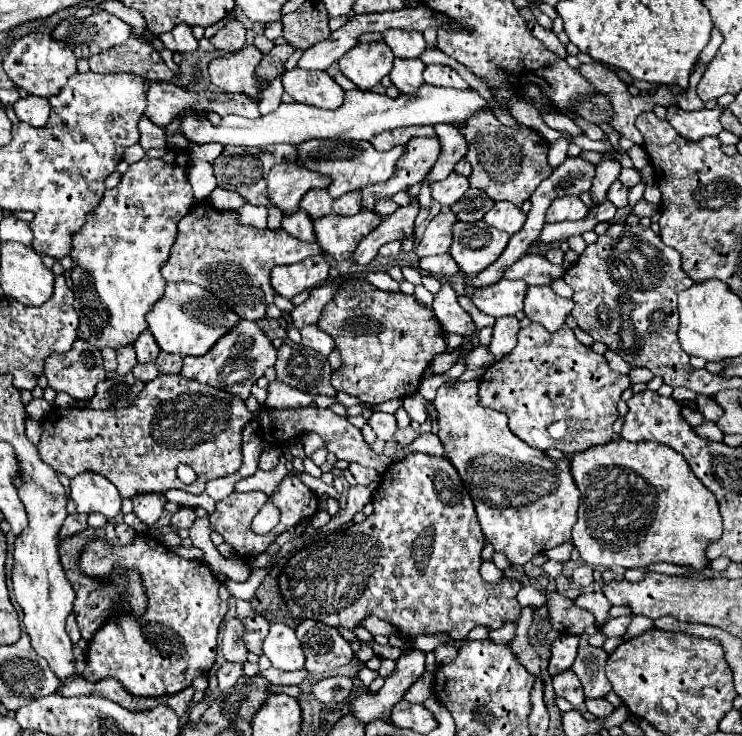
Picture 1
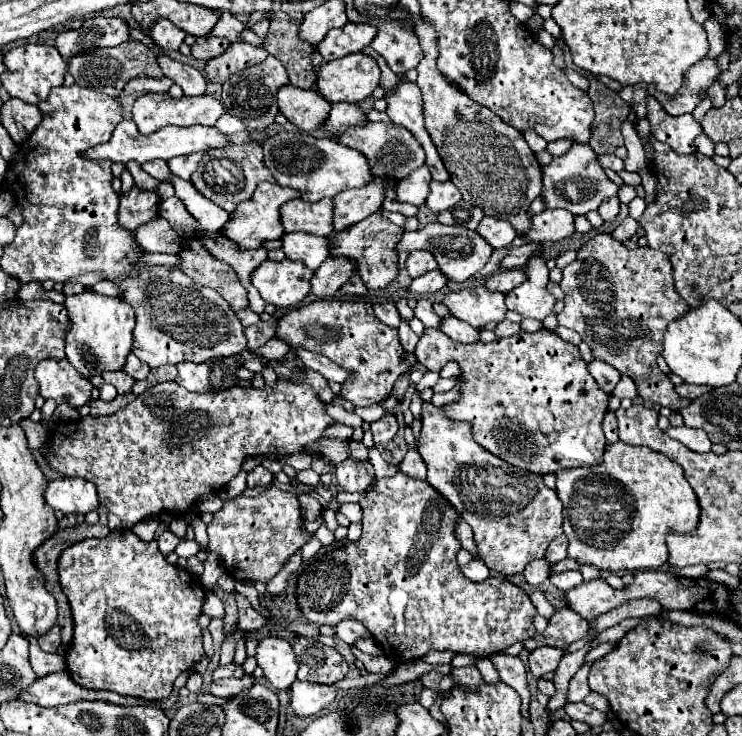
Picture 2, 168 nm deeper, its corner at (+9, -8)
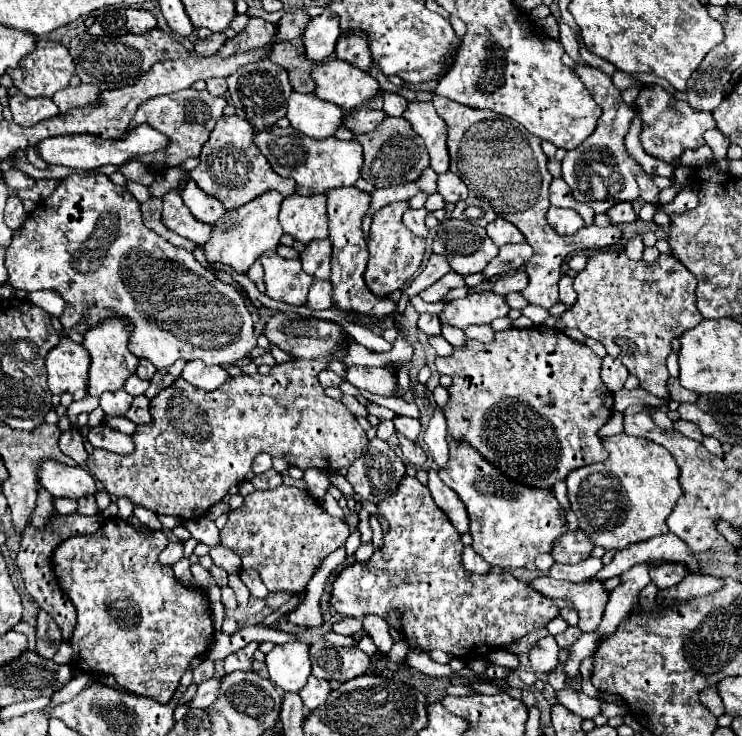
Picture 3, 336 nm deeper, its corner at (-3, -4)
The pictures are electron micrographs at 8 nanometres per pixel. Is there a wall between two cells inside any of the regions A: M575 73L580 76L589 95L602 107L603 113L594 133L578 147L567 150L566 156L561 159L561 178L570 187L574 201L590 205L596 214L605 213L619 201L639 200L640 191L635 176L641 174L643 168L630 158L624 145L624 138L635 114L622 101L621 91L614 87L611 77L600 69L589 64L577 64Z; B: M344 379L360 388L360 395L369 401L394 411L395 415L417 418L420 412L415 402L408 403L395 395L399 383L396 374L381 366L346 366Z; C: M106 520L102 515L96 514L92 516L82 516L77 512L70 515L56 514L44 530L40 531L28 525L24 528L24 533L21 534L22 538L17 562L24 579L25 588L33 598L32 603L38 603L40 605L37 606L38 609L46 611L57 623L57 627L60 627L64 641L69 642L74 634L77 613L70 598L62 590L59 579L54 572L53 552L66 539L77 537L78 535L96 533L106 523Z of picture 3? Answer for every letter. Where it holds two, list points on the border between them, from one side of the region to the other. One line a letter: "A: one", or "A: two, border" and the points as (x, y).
A: one
B: two, border (360, 390), (369, 390), (374, 394), (388, 397), (394, 395)
C: one

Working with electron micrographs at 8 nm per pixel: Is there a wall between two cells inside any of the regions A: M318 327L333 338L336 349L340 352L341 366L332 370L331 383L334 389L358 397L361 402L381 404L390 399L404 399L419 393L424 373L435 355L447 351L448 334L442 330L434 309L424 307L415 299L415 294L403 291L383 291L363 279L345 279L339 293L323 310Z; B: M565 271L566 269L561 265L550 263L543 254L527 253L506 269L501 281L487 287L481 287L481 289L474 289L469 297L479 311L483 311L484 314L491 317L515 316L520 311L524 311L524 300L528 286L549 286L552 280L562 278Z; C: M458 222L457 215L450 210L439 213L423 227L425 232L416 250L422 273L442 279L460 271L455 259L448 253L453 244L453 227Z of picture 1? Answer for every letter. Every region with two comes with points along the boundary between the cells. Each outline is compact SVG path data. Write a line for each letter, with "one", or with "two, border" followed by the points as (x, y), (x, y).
A: one
B: two, border (503, 278), (522, 278), (527, 286)
C: two, border (447, 253), (442, 252), (419, 258)

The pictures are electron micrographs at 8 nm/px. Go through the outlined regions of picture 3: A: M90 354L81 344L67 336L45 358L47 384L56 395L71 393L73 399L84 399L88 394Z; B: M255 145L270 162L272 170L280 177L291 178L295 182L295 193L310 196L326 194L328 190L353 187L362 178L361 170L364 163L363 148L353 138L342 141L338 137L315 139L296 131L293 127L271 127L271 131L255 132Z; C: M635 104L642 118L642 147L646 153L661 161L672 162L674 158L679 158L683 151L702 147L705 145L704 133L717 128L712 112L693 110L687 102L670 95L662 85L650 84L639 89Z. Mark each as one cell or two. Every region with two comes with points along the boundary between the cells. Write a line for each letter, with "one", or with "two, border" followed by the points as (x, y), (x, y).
A: one
B: one
C: one

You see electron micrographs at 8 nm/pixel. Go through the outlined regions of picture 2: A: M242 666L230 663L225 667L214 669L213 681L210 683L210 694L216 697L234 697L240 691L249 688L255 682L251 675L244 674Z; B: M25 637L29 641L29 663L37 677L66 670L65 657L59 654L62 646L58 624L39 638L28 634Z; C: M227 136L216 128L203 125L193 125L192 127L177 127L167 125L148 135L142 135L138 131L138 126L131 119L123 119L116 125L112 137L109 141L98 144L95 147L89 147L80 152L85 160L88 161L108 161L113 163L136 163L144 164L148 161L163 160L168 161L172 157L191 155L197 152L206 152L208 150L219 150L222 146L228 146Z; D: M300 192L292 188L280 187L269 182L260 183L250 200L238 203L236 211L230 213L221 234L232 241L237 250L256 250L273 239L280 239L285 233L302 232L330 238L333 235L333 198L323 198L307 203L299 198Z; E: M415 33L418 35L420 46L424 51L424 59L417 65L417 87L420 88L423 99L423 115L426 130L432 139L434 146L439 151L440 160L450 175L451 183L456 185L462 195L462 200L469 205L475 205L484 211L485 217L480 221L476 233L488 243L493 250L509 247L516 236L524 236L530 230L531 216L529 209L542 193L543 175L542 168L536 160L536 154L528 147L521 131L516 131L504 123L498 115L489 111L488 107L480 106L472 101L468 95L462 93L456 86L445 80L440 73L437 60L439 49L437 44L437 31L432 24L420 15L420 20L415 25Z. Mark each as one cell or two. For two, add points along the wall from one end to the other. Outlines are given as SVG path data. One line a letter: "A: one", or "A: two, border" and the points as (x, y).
A: two, border (245, 674), (239, 678), (226, 677), (213, 680)
B: two, border (37, 638), (36, 642), (43, 650), (47, 652), (58, 651)
C: one
D: two, border (298, 198), (287, 200), (278, 209), (279, 220), (284, 234)
E: two, border (485, 215), (488, 214), (505, 220), (518, 234)

